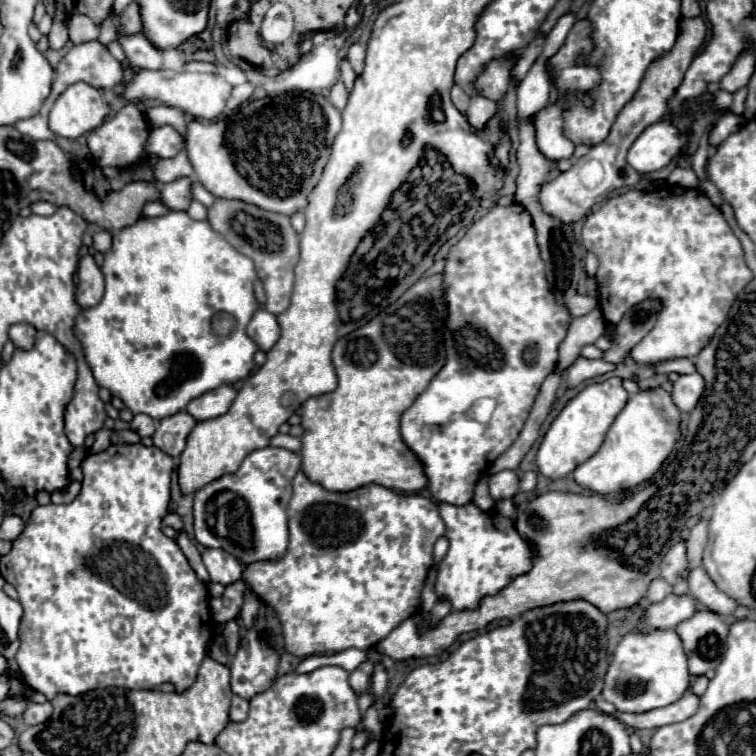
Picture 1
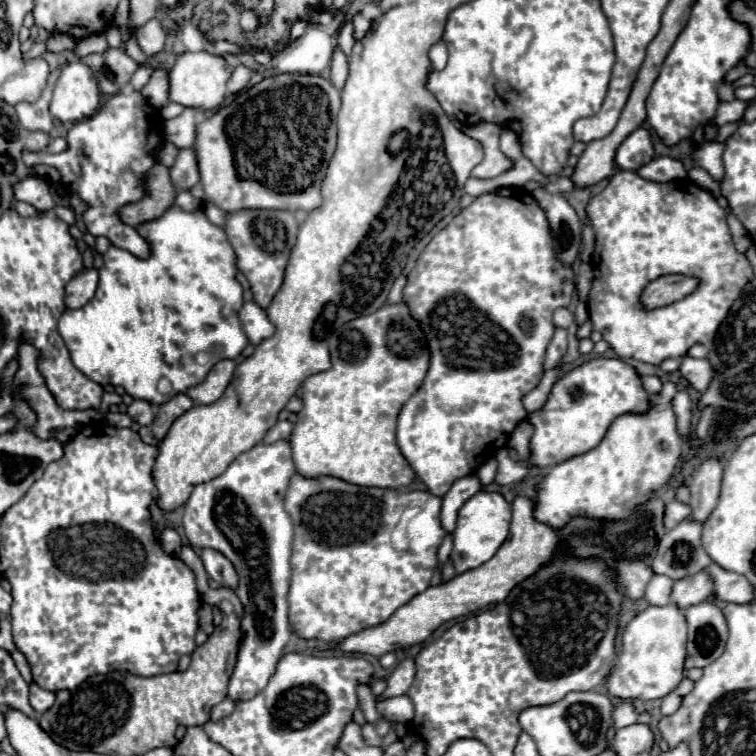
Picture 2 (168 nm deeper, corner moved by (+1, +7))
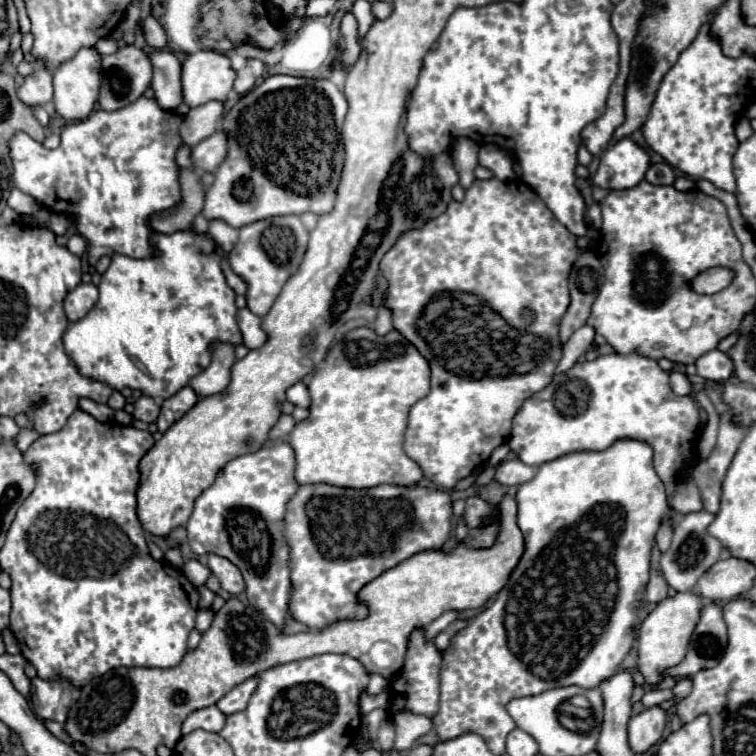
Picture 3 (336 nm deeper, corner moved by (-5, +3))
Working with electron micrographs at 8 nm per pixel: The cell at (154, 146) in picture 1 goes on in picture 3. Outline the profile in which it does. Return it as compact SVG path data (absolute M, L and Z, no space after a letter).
M207 102L203 106L191 108L189 114L181 122L181 138L185 146L195 146L201 140L215 134L219 118L223 114L223 104Z

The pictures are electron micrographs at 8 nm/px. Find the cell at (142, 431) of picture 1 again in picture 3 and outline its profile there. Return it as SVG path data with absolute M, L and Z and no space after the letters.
M141 396L137 402L135 402L135 412L133 412L133 418L137 420L143 420L143 422L155 422L159 416L159 404L149 398L149 396Z

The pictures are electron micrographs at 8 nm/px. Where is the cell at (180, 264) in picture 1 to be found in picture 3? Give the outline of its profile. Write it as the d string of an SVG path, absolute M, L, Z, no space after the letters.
M189 228L173 234L155 232L151 242L161 252L159 258L133 260L123 254L111 258L111 266L101 276L97 304L85 318L67 326L63 344L67 356L71 356L83 376L105 382L113 390L131 388L141 390L145 396L167 400L189 386L189 380L211 364L211 344L227 342L239 346L243 336L235 318L235 292L225 280L221 268L223 256L219 254L215 240L209 234Z

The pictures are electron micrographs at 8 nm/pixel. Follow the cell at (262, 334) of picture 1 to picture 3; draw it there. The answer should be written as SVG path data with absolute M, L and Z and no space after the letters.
M243 308L237 312L237 322L243 334L243 344L253 350L253 348L261 348L267 342L267 332L261 326L261 318L257 314L253 314L249 308Z

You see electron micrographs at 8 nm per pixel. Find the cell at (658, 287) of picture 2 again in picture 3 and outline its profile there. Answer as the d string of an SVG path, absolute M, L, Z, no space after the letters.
M709 268L709 270L701 272L699 276L695 276L689 282L689 286L697 294L715 294L715 292L721 292L723 288L727 288L731 278L733 278L733 272L729 268Z

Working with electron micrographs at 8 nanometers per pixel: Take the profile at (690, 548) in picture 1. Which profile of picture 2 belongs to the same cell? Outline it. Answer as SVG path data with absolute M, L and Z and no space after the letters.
M707 458L701 462L697 472L693 474L689 482L691 490L691 518L705 522L719 500L719 486L721 486L721 474L723 474L723 458Z

